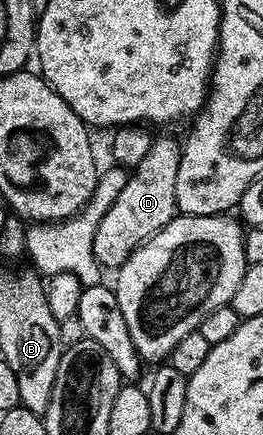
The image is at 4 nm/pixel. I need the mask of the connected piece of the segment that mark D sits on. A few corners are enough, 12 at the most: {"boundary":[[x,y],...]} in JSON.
{"boundary":[[156,138],[94,236],[119,268],[176,217],[181,143]]}

